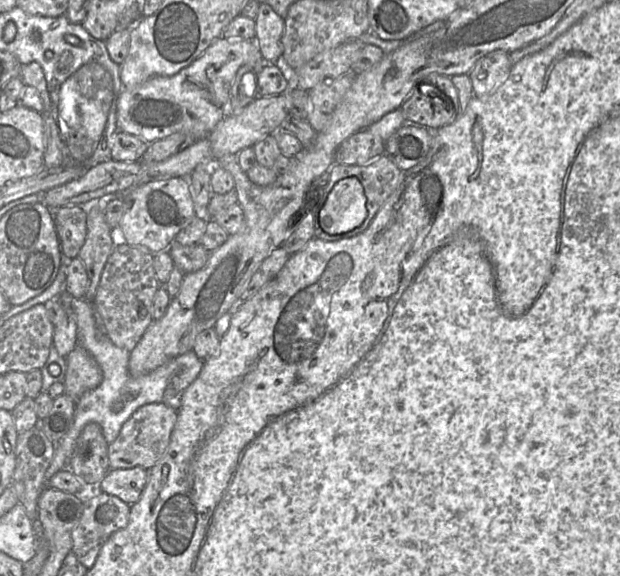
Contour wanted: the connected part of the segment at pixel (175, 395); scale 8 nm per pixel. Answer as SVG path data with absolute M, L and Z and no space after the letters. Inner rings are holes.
M74 297L71 301L71 307L77 323L77 343L98 362L103 371L103 380L97 388L85 392L77 401L73 424L68 433L56 443L53 460L45 473L44 489L47 488L48 481L55 473L68 468L76 441L87 424L92 422L99 424L107 443L110 444L119 435L123 424L141 406L165 403L178 411L182 404L184 391L194 382L204 366L204 361L191 350L171 359L148 374L133 377L128 369L130 352L117 347L105 330L101 332L98 329L94 317L93 302ZM116 401L124 403L124 408L119 413L112 411L112 405Z

